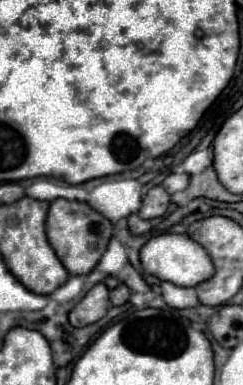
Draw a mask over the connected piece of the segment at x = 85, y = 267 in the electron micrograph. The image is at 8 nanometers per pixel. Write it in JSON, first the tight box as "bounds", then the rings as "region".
{"bounds":[46,199,112,275],"region":[[[54,199],[50,203],[50,211],[48,211],[48,219],[46,219],[46,235],[48,235],[48,241],[54,247],[56,255],[68,269],[68,273],[86,275],[98,265],[102,253],[106,251],[106,245],[112,237],[112,223],[106,217],[98,215],[98,211],[94,211],[86,203]]]}

